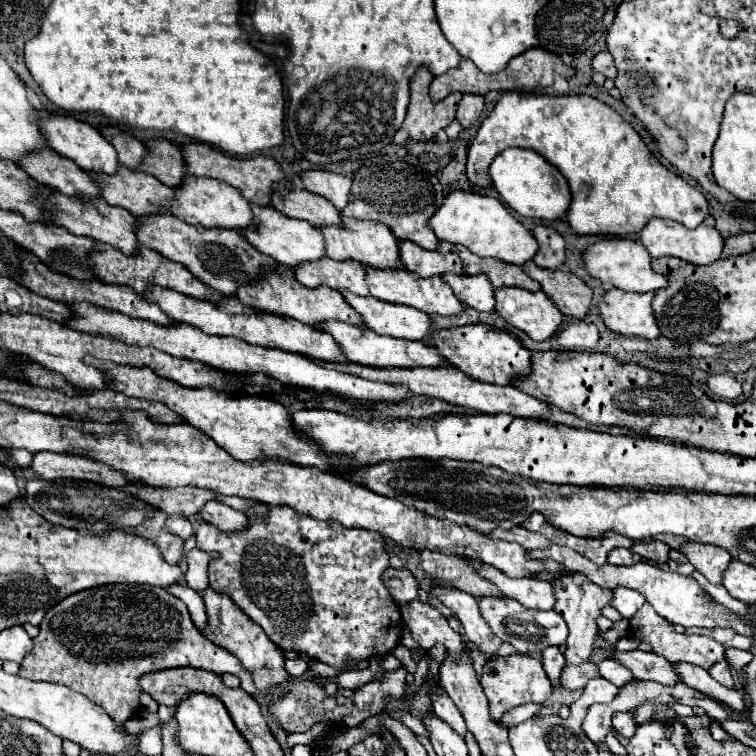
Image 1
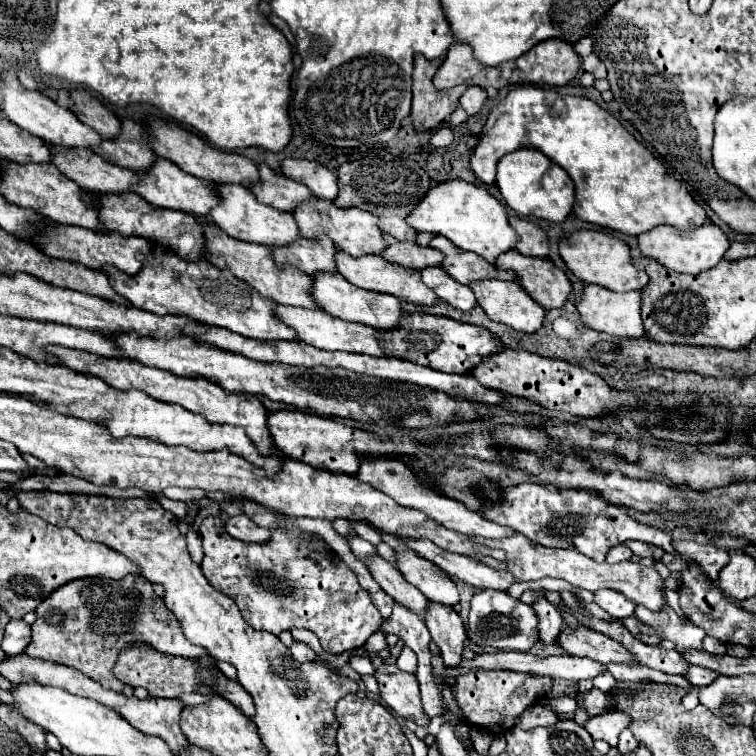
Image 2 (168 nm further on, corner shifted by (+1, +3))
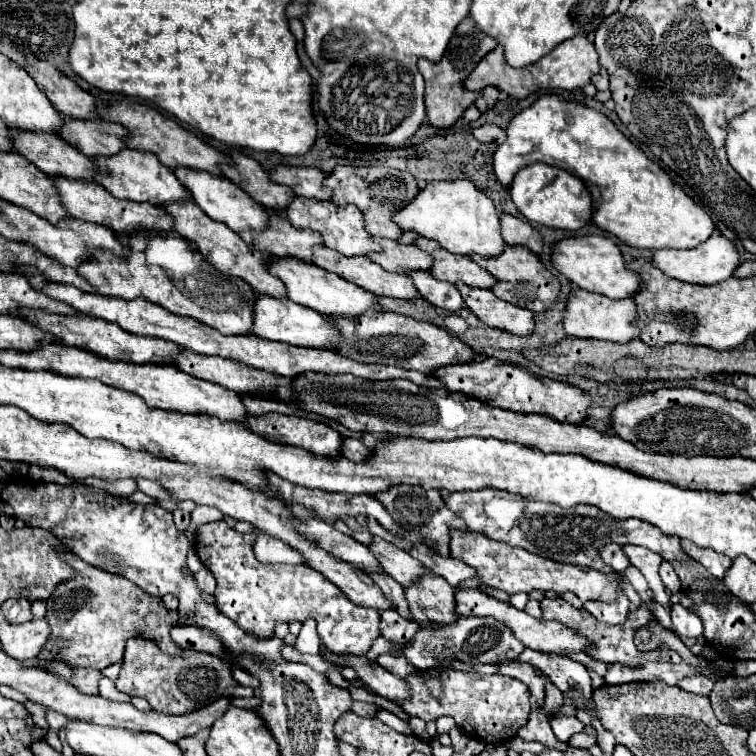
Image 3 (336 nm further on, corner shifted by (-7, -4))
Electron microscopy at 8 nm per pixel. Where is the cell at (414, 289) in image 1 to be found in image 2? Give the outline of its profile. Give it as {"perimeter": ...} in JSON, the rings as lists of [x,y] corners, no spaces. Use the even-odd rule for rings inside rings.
{"perimeter":[[[338,252],[336,256],[336,264],[338,264],[338,272],[354,286],[364,288],[364,290],[372,290],[372,292],[384,292],[384,294],[392,294],[398,296],[404,302],[414,302],[420,306],[432,306],[436,304],[440,298],[426,288],[426,284],[420,278],[418,270],[410,270],[398,264],[390,264],[388,260],[384,260],[382,256],[362,256],[362,258],[354,258],[346,252]]]}

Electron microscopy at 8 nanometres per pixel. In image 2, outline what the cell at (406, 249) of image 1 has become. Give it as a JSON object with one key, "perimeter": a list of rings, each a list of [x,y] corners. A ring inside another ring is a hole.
{"perimeter":[[[384,234],[384,240],[388,242],[388,248],[382,252],[382,256],[392,264],[400,264],[414,270],[442,264],[442,252],[438,252],[436,248],[424,248],[412,242],[402,242],[392,238],[390,234]]]}

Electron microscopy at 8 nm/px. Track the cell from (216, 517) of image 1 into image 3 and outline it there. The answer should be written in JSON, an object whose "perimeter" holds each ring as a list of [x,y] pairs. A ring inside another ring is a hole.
{"perimeter":[[[258,533],[254,543],[254,553],[260,563],[288,563],[288,565],[308,565],[302,553],[280,539],[274,539],[266,533]]]}

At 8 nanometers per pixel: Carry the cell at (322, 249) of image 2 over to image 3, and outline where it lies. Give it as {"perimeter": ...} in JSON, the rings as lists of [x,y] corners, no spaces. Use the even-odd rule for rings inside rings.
{"perimeter":[[[268,211],[270,223],[266,231],[254,235],[254,247],[276,257],[298,257],[312,263],[312,247],[322,245],[322,237],[312,229],[294,229],[292,223],[272,211]]]}

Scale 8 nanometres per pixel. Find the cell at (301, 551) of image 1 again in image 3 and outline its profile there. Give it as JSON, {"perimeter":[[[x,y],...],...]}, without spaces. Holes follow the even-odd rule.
{"perimeter":[[[224,521],[206,523],[196,531],[196,555],[218,581],[214,593],[218,611],[260,639],[274,635],[274,625],[278,621],[304,623],[306,619],[314,619],[326,651],[366,655],[372,641],[380,635],[380,613],[370,607],[354,605],[342,591],[338,591],[338,587],[334,587],[334,583],[312,567],[260,563],[252,551],[254,539],[256,533],[238,533]]]}

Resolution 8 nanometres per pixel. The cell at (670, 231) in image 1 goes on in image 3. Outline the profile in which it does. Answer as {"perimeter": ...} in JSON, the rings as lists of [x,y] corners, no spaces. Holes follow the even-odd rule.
{"perimeter":[[[714,233],[708,241],[700,243],[694,249],[660,249],[654,251],[654,263],[660,271],[664,271],[668,277],[674,277],[684,283],[694,285],[714,285],[734,275],[736,267],[740,265],[740,255],[730,239],[726,239],[720,233]]]}

